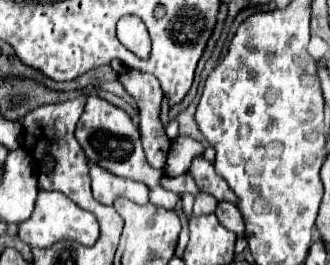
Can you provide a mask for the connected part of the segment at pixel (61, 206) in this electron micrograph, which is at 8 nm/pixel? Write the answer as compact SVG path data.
M40 192L34 214L20 224L20 238L28 246L38 246L38 248L50 248L58 240L76 240L82 242L84 246L92 246L98 240L98 234L100 230L94 214L78 208L60 192Z

